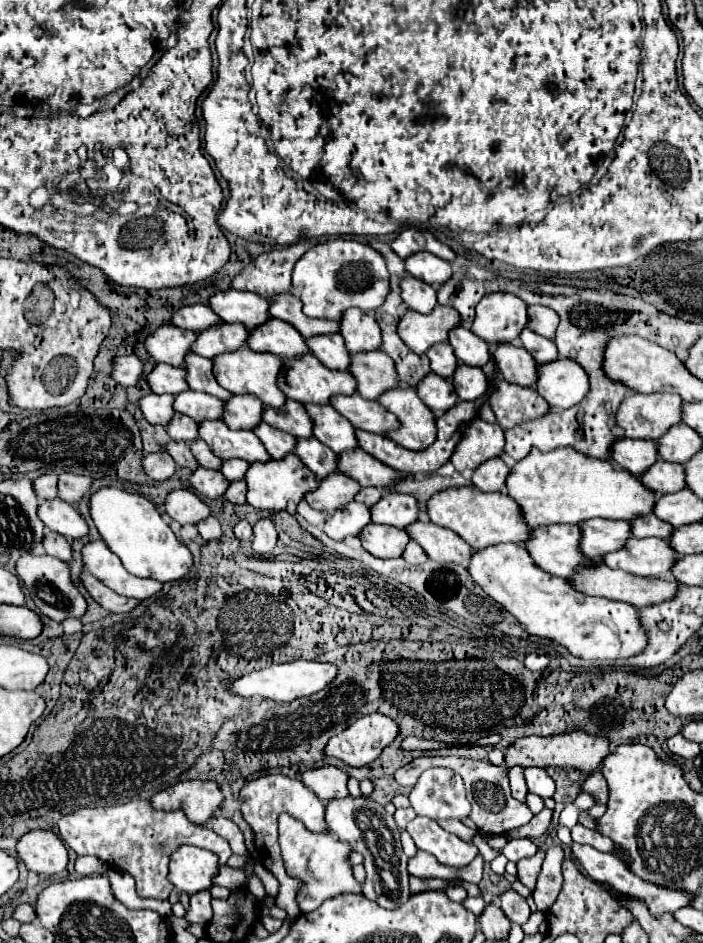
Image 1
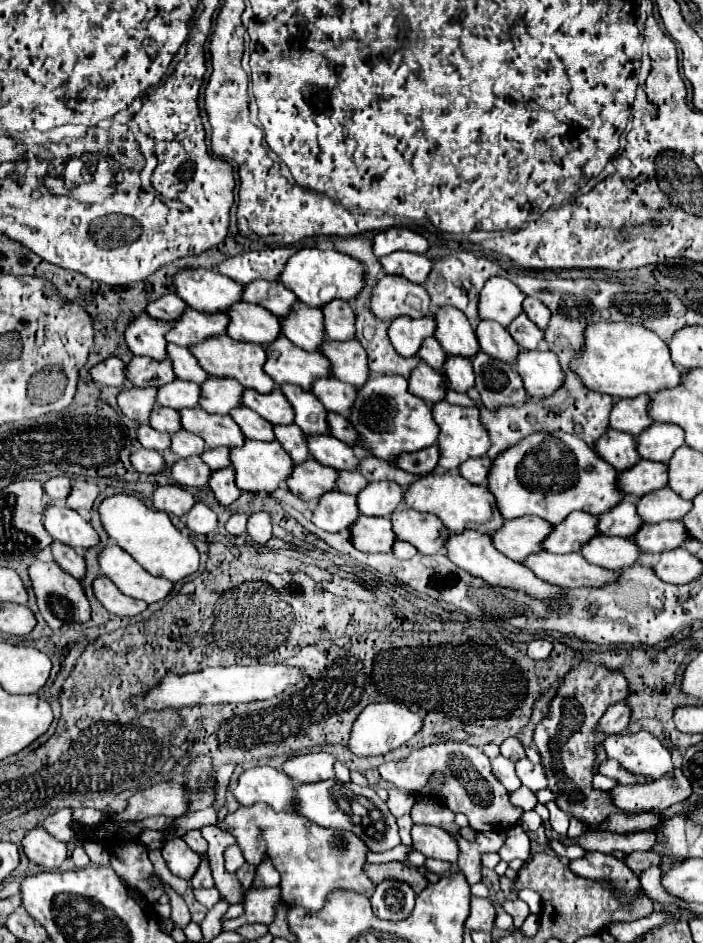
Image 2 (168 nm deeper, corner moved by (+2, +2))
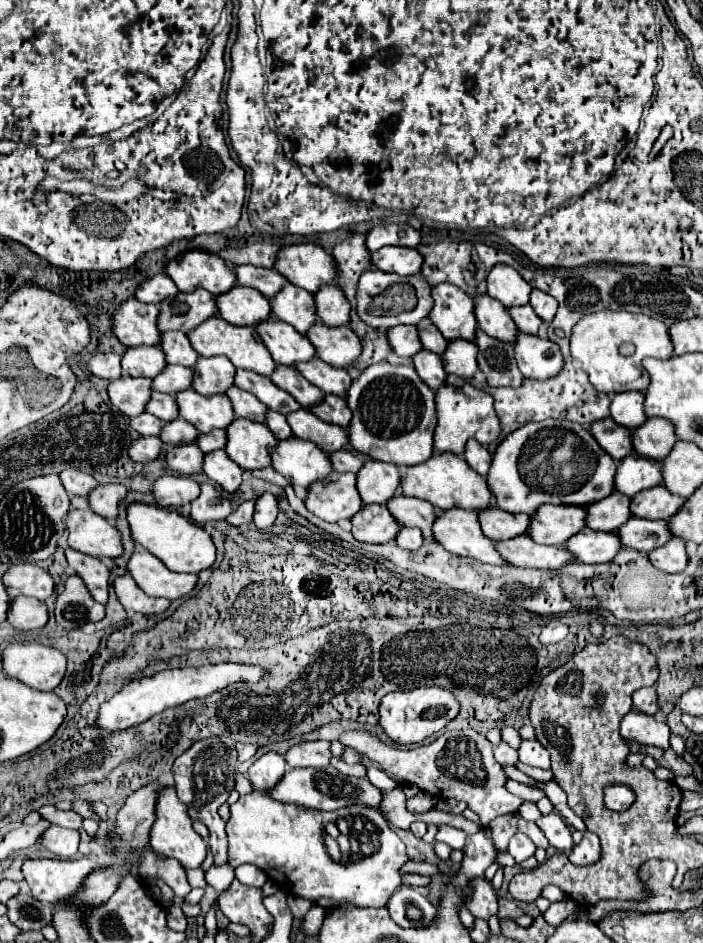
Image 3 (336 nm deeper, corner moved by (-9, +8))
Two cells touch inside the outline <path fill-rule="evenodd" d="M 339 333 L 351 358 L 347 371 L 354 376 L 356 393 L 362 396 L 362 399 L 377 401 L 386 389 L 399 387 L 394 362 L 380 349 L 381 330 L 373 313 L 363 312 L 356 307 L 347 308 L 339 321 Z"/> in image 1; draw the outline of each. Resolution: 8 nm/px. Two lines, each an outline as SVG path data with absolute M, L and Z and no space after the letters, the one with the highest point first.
M347 308L339 321L339 333L349 354L380 349L381 330L373 313Z
M381 349L350 354L348 372L356 380L356 393L366 400L378 400L386 389L399 387L394 362Z

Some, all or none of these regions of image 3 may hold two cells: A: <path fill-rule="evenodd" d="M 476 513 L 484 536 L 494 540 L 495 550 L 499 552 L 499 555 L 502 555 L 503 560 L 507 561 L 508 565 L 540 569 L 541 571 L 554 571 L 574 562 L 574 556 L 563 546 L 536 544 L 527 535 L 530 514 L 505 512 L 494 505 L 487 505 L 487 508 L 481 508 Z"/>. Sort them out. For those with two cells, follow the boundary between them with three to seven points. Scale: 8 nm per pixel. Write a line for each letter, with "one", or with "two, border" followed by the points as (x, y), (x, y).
A: two, border (526, 533), (510, 538), (494, 541)

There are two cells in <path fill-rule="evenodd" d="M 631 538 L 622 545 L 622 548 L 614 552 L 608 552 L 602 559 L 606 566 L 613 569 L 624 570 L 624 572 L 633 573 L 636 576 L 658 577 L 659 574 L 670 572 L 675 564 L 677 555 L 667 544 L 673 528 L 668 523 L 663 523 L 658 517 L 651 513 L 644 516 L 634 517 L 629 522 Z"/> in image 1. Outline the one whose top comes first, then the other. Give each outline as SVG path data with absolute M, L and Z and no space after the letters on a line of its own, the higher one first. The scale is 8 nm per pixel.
M653 513L634 517L634 520L630 521L629 524L631 537L639 539L656 537L667 541L673 531L670 524L663 523Z
M631 537L622 548L606 553L601 559L613 569L636 576L658 577L659 574L670 572L677 555L662 538Z

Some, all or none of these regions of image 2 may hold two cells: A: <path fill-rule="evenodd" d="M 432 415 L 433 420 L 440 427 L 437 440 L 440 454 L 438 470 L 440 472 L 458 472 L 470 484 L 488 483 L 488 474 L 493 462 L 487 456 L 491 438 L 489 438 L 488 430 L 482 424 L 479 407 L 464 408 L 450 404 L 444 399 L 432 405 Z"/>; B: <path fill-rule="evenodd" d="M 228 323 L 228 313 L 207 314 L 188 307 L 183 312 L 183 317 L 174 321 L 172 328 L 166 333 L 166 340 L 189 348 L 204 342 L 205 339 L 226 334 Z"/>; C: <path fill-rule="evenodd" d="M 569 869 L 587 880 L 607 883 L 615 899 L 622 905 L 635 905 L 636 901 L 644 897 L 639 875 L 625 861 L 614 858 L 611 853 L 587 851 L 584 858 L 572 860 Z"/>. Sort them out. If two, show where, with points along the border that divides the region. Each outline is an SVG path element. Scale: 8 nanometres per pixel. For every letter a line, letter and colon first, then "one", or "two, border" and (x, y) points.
A: two, border (486, 455), (469, 457), (459, 466), (458, 471)
B: one
C: one

